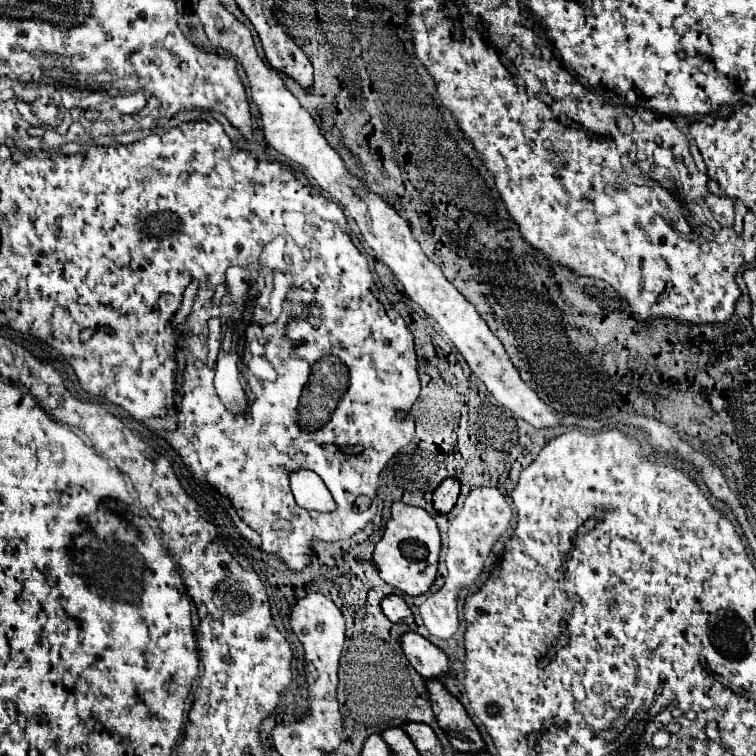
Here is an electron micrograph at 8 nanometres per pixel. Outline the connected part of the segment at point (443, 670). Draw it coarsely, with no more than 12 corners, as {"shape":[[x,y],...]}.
{"shape":[[415,631],[401,647],[423,679],[443,679],[449,657]]}

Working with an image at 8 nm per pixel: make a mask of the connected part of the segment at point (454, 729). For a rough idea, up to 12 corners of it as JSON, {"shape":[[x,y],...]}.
{"shape":[[427,681],[437,723],[457,751],[485,751],[465,707],[443,687]]}

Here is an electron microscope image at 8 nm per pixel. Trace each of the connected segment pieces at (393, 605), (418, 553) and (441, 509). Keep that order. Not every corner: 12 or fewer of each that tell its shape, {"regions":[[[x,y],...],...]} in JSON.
{"regions":[[[387,595],[383,613],[393,623],[415,625],[405,599]],[[393,503],[373,561],[411,597],[435,581],[441,533],[421,507]],[[445,479],[433,493],[437,513],[449,513],[461,483]]]}

